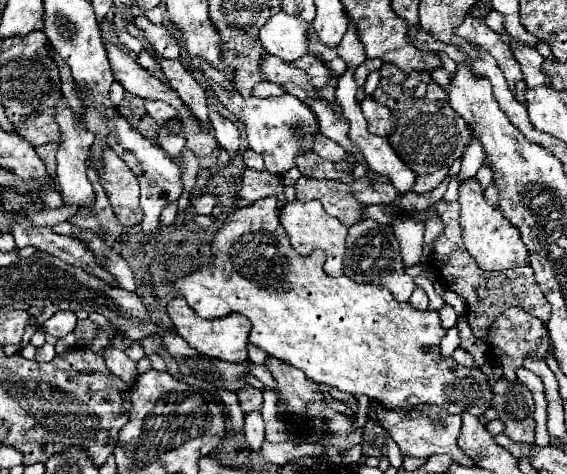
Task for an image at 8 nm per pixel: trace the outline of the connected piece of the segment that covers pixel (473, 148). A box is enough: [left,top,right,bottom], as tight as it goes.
[456,133,484,183]

